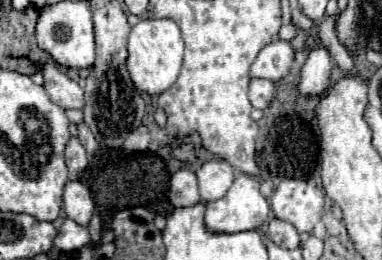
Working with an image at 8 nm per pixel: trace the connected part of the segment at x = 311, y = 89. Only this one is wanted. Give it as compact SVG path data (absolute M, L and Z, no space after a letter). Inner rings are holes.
M314 48L308 52L306 62L300 68L298 94L304 98L316 98L332 88L332 68L336 66L328 48Z

